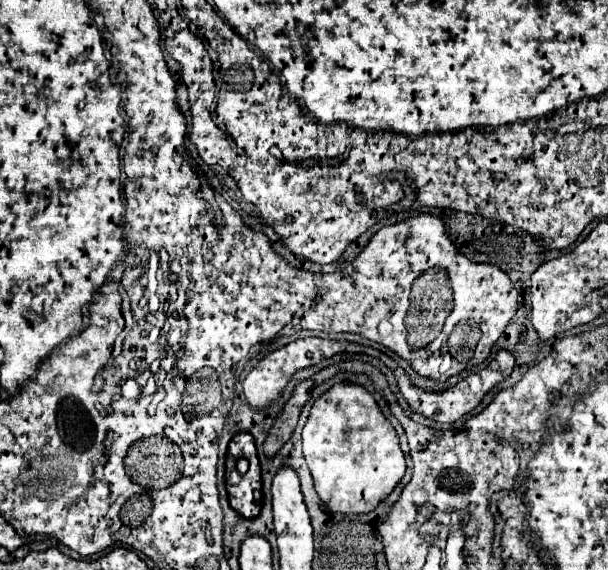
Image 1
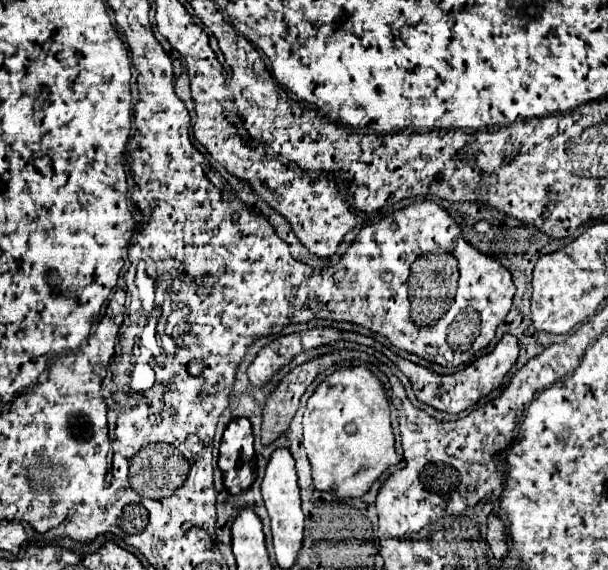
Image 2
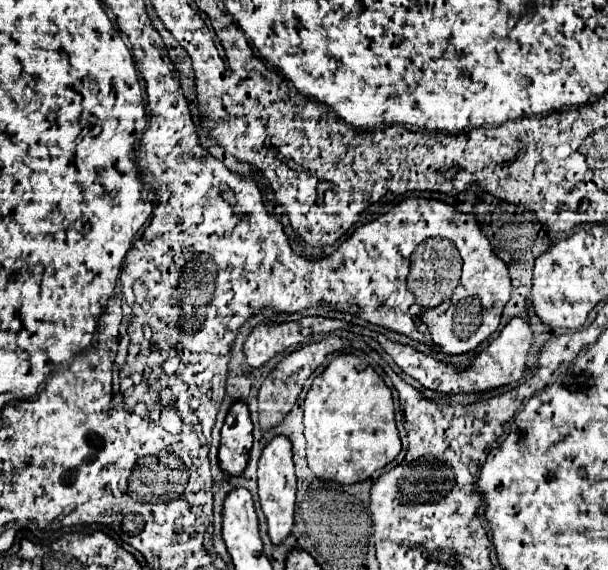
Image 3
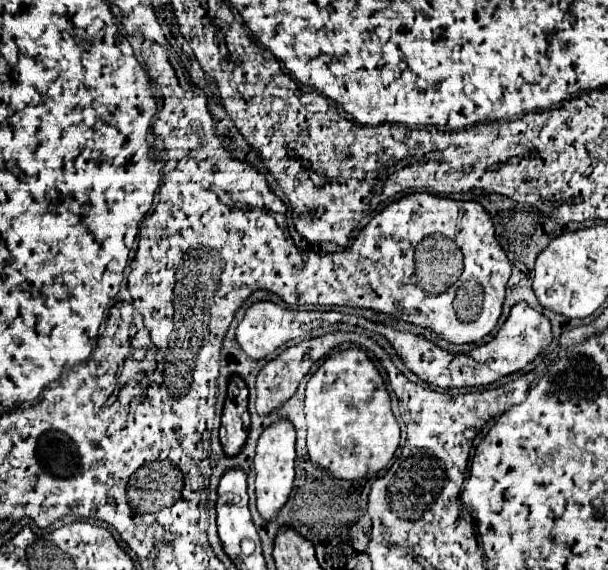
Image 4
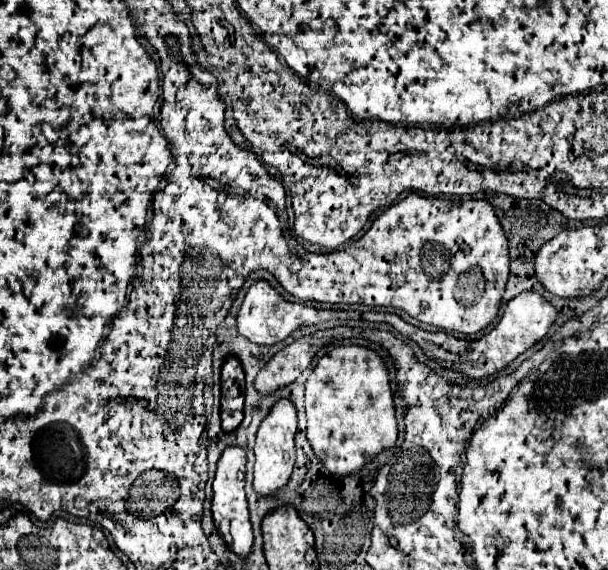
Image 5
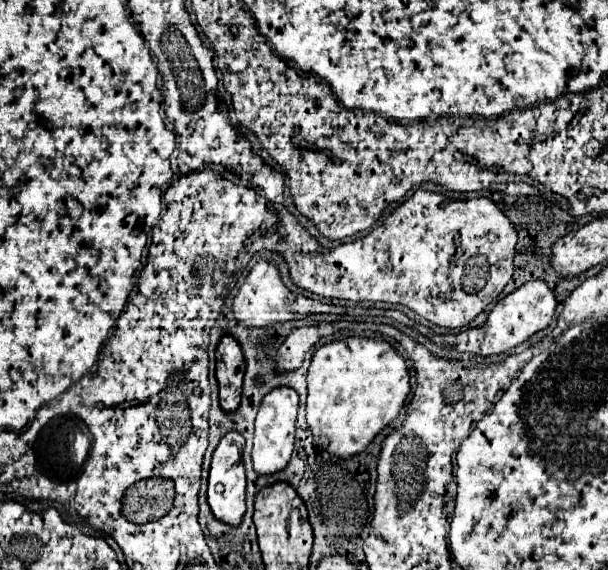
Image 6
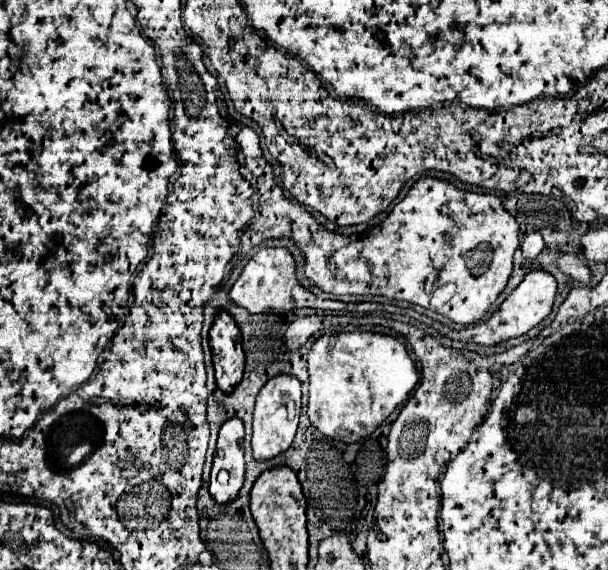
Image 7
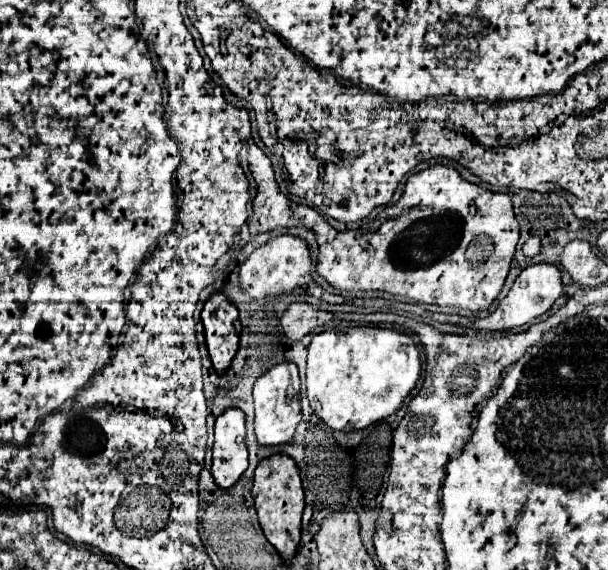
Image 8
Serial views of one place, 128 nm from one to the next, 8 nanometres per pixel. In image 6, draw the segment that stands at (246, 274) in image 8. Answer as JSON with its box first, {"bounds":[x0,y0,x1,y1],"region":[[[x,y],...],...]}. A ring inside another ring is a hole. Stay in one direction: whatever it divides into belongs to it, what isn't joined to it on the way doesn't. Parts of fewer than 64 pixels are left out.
{"bounds":[232,260,338,326],"region":[[[258,260],[254,264],[254,268],[250,270],[250,274],[246,276],[244,284],[240,286],[240,292],[234,298],[232,304],[234,316],[236,320],[244,322],[246,326],[270,326],[272,322],[284,322],[284,320],[296,320],[296,318],[304,318],[306,314],[318,314],[318,312],[338,312],[336,306],[312,300],[312,298],[304,298],[298,294],[292,294],[280,276],[280,270],[274,262],[268,260]]]}

